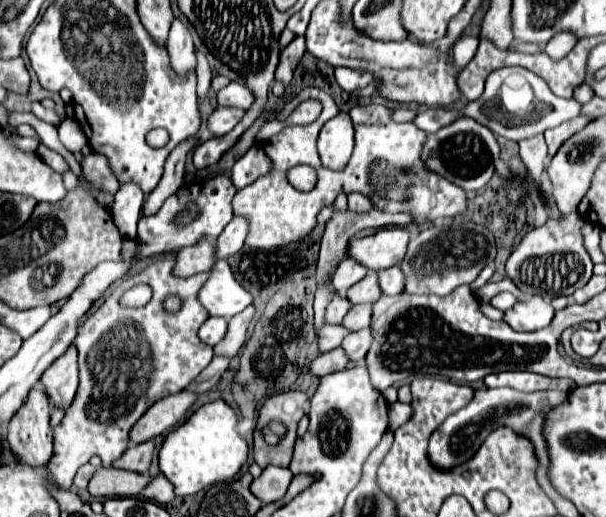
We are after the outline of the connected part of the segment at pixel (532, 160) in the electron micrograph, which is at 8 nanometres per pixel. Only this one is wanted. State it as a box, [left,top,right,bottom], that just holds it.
[518,135,550,185]

